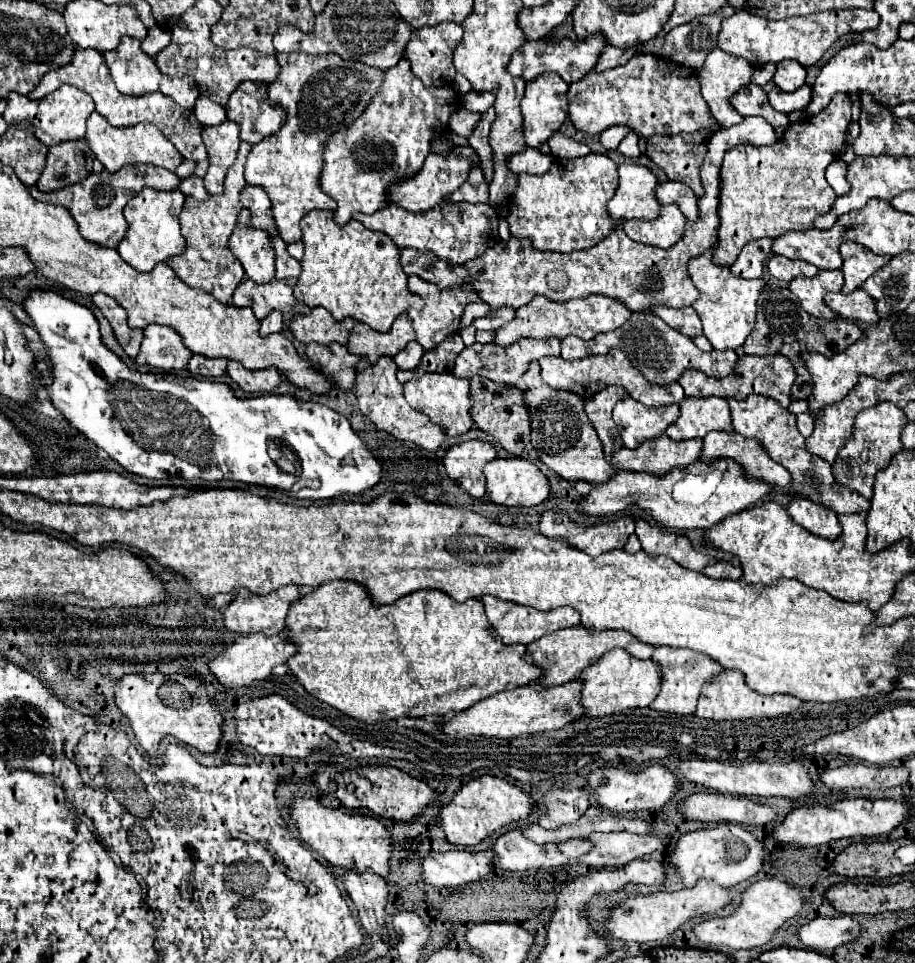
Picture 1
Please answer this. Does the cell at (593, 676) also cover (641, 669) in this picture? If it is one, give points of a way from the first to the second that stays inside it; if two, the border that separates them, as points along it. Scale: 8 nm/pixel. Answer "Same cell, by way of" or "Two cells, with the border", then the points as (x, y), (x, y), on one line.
Same cell, by way of (619, 674)

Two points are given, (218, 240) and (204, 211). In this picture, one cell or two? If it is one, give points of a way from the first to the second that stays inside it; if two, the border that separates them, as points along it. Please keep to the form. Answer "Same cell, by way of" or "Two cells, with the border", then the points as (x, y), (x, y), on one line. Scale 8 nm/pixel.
Same cell, by way of (213, 237)

